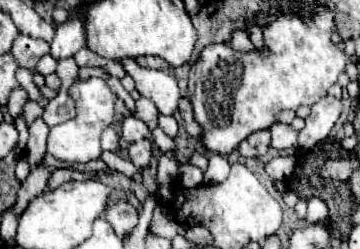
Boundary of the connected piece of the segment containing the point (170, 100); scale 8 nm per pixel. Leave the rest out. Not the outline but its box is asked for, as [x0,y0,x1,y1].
[122,60,178,114]

